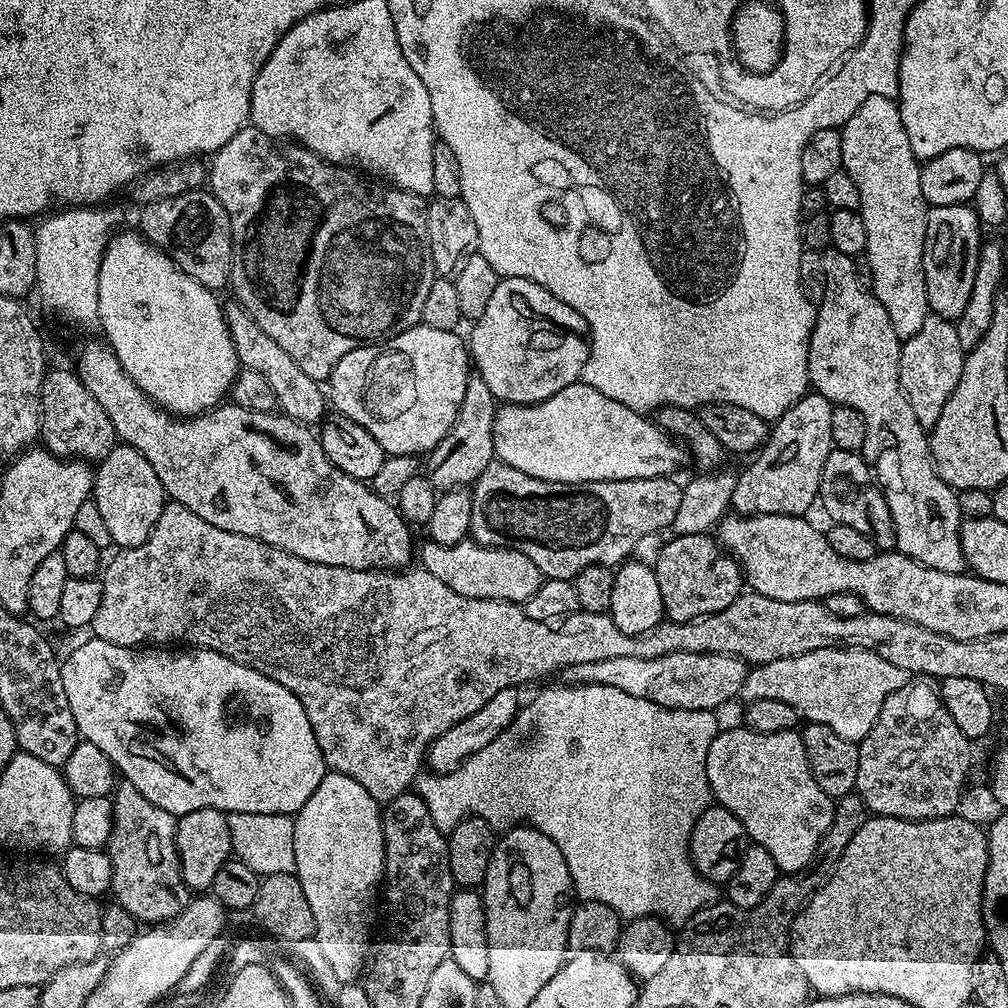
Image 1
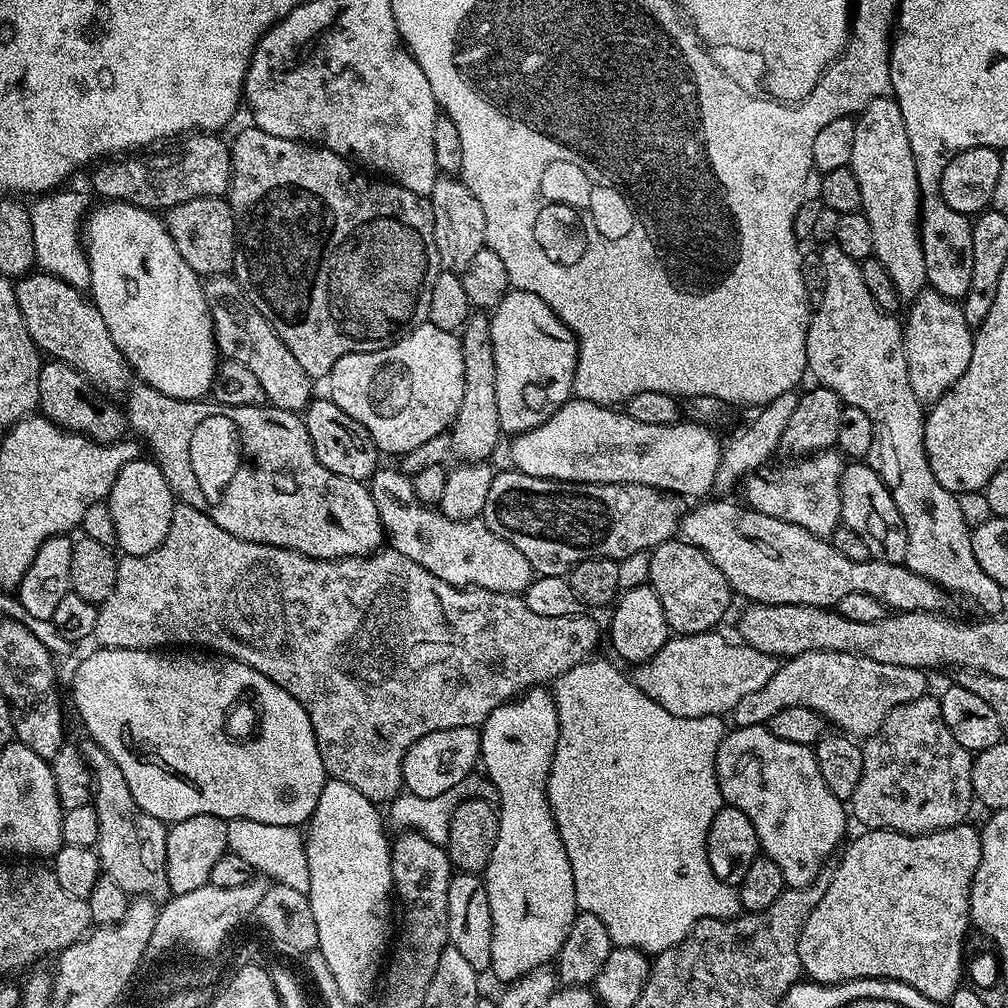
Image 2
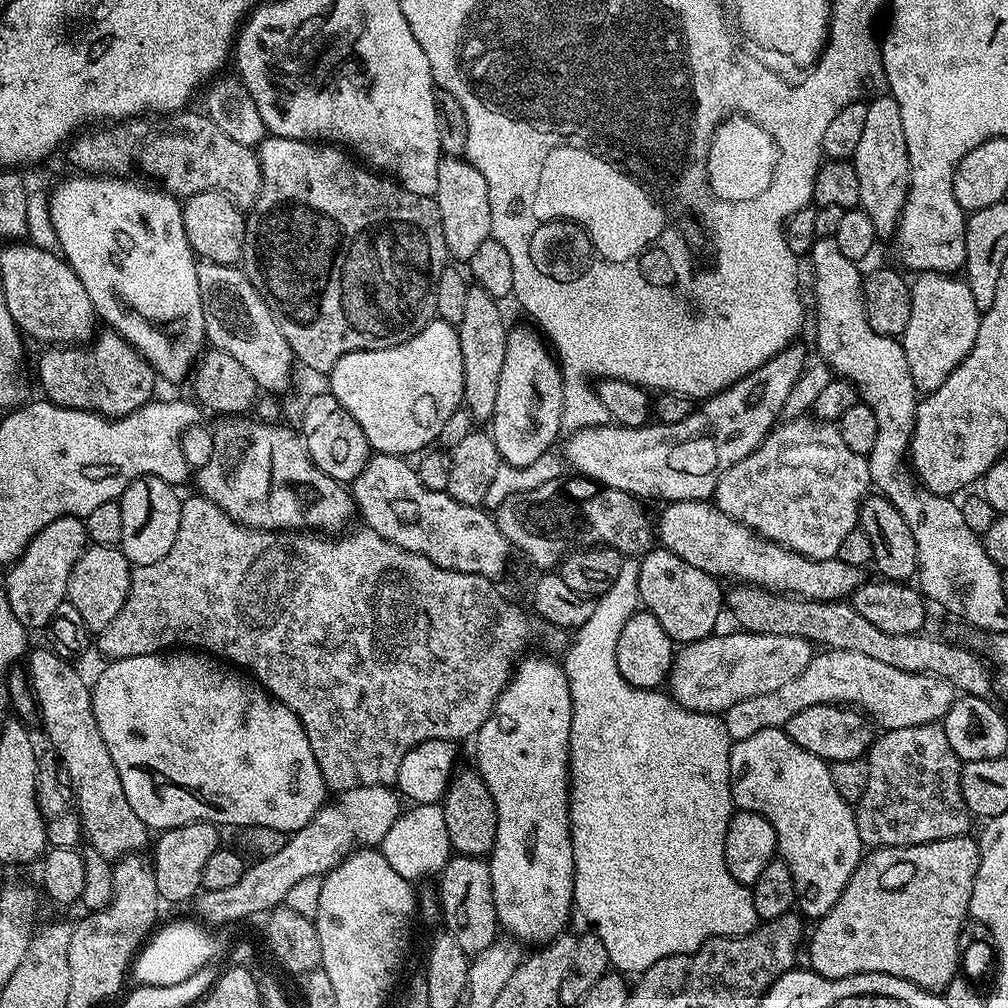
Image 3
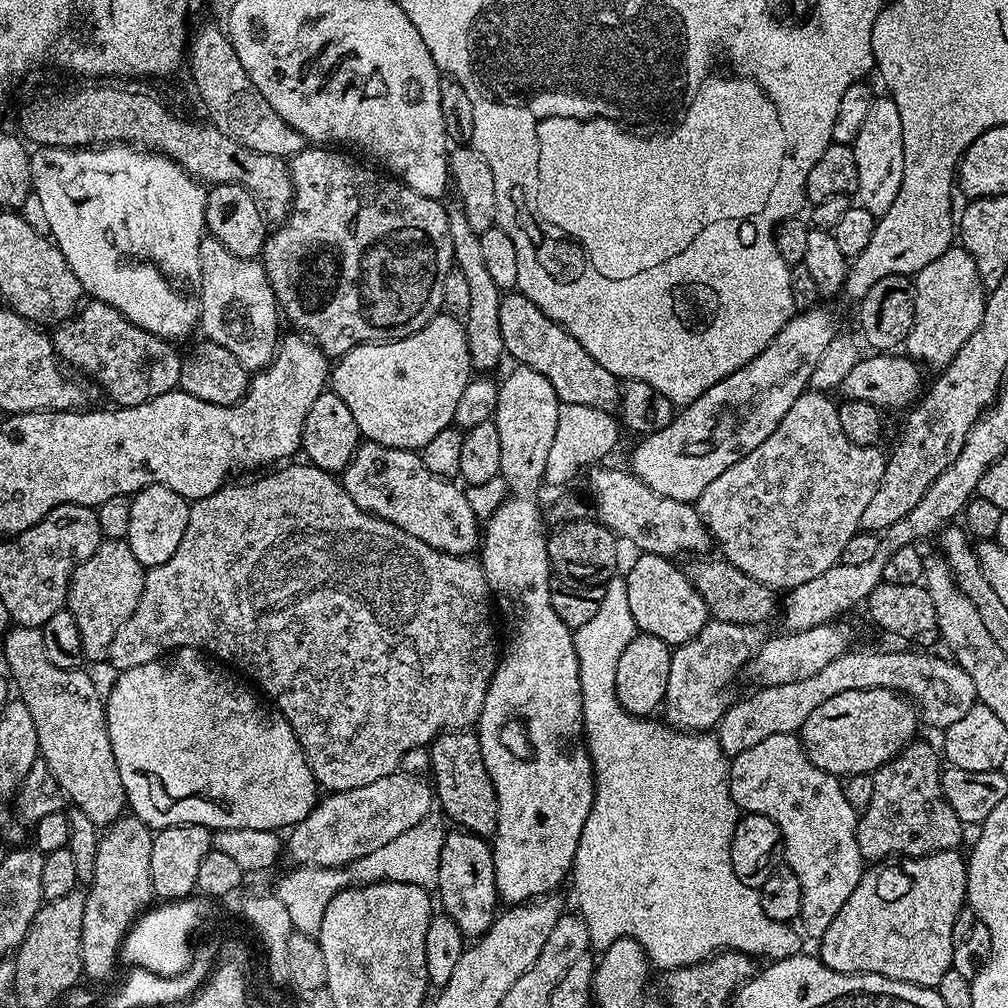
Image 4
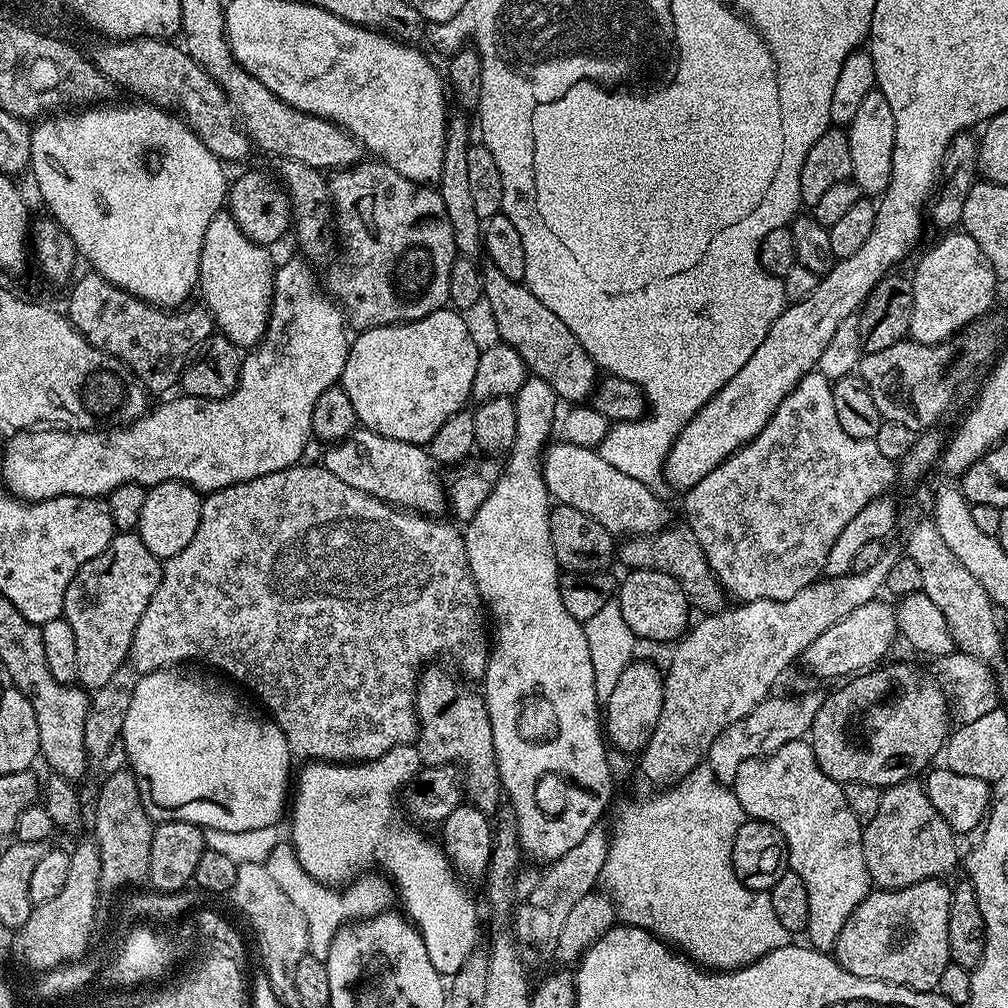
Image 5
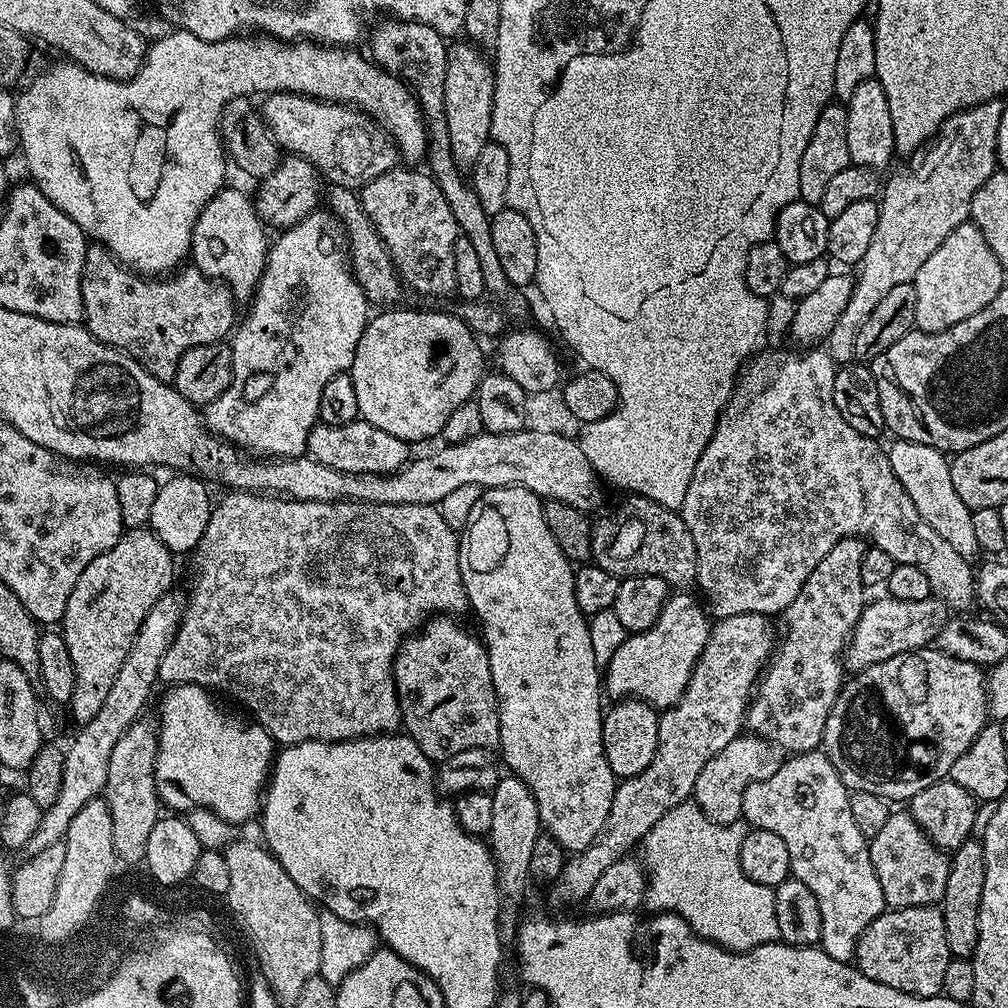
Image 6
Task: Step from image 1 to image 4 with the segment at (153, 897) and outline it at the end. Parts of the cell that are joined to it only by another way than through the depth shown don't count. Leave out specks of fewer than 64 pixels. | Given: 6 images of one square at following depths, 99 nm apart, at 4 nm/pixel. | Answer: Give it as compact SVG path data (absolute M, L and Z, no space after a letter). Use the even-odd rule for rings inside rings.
M9 627L2 638L2 651L6 654L8 676L14 685L15 695L30 710L30 718L34 718L34 730L38 730L38 746L40 756L50 766L50 774L64 789L64 795L72 800L75 807L90 822L98 826L107 826L125 815L128 799L122 786L122 774L118 774L118 762L114 762L114 750L110 746L108 733L108 713L106 700L96 689L96 684L80 668L59 668L54 666L49 641L39 628Z

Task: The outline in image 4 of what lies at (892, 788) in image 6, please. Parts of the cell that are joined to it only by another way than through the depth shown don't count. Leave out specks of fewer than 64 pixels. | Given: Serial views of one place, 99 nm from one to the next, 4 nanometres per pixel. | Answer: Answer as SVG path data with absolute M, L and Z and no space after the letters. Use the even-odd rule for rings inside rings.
M867 688L866 690L846 690L826 698L818 710L810 710L810 718L799 730L800 745L804 752L818 766L818 770L828 772L831 776L845 778L854 775L866 775L876 772L888 764L906 745L913 743L918 724L918 709L907 696L891 692L885 688Z

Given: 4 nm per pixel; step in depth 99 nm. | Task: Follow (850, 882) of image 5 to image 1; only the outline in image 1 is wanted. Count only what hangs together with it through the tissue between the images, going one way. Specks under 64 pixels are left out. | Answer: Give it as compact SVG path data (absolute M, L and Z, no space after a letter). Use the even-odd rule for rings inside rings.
M725 727L710 742L706 778L713 801L742 822L749 841L765 848L781 873L800 872L815 860L820 840L830 830L834 800L815 781L799 731L762 734L739 727Z

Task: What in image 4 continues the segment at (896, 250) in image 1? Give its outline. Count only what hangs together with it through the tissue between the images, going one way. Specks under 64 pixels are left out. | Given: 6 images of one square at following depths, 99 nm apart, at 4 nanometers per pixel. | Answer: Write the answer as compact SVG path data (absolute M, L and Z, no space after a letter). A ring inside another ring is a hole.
M877 95L873 99L869 112L862 122L862 130L858 130L851 146L854 150L854 162L858 162L858 186L854 196L859 207L870 210L877 218L886 210L898 195L898 186L902 186L902 118L898 114L898 106L894 106L891 95Z

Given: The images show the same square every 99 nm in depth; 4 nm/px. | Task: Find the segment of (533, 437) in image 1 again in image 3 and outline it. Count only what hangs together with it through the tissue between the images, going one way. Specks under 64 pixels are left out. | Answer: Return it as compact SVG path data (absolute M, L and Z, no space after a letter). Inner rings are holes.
M796 342L789 344L777 356L758 366L758 370L746 374L726 390L712 393L701 403L704 404L701 408L700 405L693 407L692 413L682 418L682 422L648 422L643 428L625 428L609 422L598 428L579 428L567 437L569 440L564 444L563 459L571 467L573 464L582 475L597 480L597 485L617 488L637 498L649 496L656 500L661 496L664 502L708 500L715 493L722 474L750 455L781 419L786 398L790 398L790 390L806 367L804 352L798 345Z

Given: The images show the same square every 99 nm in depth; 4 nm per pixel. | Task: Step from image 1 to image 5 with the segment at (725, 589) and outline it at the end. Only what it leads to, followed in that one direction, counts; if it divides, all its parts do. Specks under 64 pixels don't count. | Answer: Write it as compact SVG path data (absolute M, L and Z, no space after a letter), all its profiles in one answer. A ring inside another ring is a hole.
M633 568L627 575L618 584L618 603L626 626L630 626L630 630L641 641L679 641L690 627L690 605L682 586L678 586L678 582L670 578L670 574L662 574L649 568Z

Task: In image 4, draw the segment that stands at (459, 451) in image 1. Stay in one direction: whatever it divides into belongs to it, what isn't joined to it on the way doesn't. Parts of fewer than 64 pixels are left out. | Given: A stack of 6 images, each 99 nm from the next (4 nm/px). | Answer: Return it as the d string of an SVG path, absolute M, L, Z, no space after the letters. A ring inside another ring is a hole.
M452 198L452 201L447 201L446 207L448 210L448 225L450 226L450 246L452 247L452 262L455 267L460 268L462 270L462 274L466 274L466 283L468 283L468 288L470 289L470 310L462 318L462 323L464 325L464 333L466 334L466 338L468 339L468 349L470 350L470 362L472 363L473 369L475 369L477 373L488 374L493 371L491 368L498 367L500 364L500 359L505 359L506 356L502 338L502 331L498 320L498 308L500 304L500 299L502 297L502 290L494 282L494 278L490 278L489 272L486 271L484 256L482 254L482 242L480 241L480 233L475 232L475 230L473 230L470 226L469 220L466 219L466 210L460 205L459 199Z

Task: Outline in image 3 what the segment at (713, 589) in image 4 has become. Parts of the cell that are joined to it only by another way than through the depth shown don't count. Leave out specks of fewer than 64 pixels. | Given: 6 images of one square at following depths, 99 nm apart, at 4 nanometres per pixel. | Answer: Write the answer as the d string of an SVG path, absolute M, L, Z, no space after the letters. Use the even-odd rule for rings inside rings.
M737 583L732 589L727 589L726 612L740 623L737 625L745 632L790 634L806 638L825 649L854 650L854 654L867 654L878 662L886 662L886 666L898 666L898 670L924 672L942 678L960 694L987 697L988 691L994 688L993 677L988 677L987 670L970 649L951 644L948 640L935 640L920 632L886 634L886 630L878 630L878 626L862 618L847 599L804 600L801 596L772 592L756 584Z

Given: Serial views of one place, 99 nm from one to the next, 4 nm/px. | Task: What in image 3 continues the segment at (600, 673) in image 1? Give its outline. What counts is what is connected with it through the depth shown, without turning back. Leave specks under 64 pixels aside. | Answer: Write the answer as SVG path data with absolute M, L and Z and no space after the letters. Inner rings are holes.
M735 631L728 632L725 636L713 634L698 642L690 642L673 655L672 671L669 672L666 681L667 691L672 699L692 712L723 714L730 706L738 702L746 702L746 698L754 698L758 694L770 694L770 690L778 690L781 686L786 686L786 682L798 678L798 674L802 674L802 670L806 670L806 666L812 661L814 645L806 638L798 638L790 634Z

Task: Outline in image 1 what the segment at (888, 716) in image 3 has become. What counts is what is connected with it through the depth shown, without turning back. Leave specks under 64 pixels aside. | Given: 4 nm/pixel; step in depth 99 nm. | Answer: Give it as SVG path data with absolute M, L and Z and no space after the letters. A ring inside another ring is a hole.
M819 648L810 650L810 654L755 665L744 679L739 699L745 705L768 698L786 702L807 723L830 726L839 737L859 742L870 734L882 702L908 679L910 673L894 666L894 662L886 662L886 658L878 658L870 650Z

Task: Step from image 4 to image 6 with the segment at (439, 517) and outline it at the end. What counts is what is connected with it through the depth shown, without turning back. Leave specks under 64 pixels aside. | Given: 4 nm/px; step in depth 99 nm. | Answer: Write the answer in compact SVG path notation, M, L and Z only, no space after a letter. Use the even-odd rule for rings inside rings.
M357 418L354 422L346 422L342 426L316 423L310 430L307 455L317 460L322 466L330 466L330 470L338 470L350 474L370 474L385 476L397 472L410 459L409 441L394 438L394 434L386 434L386 430L378 430L378 426L370 426L370 422Z

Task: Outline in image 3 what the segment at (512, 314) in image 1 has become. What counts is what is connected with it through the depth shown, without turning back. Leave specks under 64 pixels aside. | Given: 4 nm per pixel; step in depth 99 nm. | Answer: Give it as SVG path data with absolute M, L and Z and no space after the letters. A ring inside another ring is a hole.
M513 327L508 333L506 359L502 361L498 398L494 398L494 414L490 421L490 435L501 461L515 468L538 462L538 458L553 447L556 435L562 432L564 377L549 345L529 328Z

